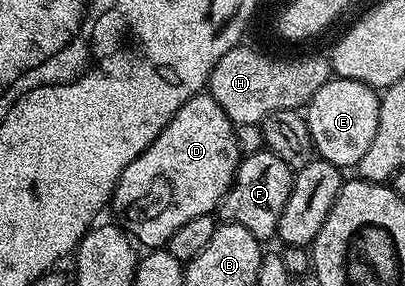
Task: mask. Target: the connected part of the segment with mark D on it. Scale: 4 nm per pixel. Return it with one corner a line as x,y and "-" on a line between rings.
210,92
198,93
184,103
161,131
161,135
157,135
157,139
153,139
153,143
149,143
149,147
141,151
141,155
137,155
137,159
133,159
133,163
129,163
125,171
121,171
121,179
117,183
113,198
113,209
115,205
115,213
119,216
118,224
140,246
147,245
143,247
153,250
166,246
173,231
189,223
189,219
197,219
197,215
206,213
214,214
229,187
235,182
235,172
239,170
241,154
235,138
236,128

